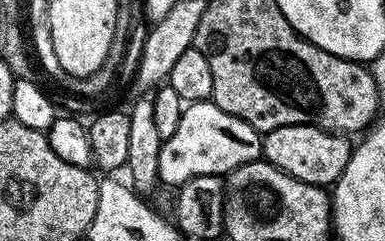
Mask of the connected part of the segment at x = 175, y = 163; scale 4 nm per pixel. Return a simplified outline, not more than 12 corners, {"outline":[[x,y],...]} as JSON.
{"outline":[[192,101],[164,141],[178,187],[260,160],[263,138],[214,101]]}

